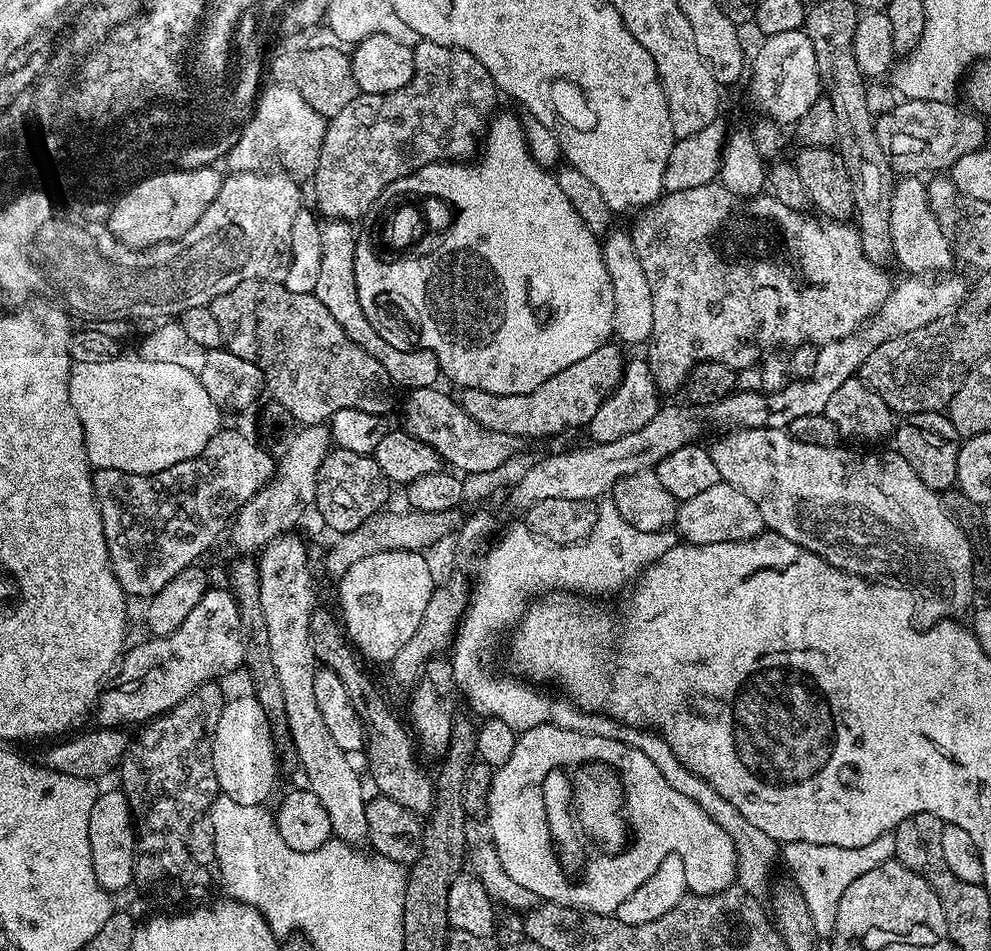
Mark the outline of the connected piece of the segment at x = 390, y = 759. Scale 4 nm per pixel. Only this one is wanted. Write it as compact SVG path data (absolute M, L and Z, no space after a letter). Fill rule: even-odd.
M317 606L310 614L310 646L314 650L317 661L323 667L333 671L342 682L343 689L349 695L350 706L354 706L354 714L364 724L366 753L368 752L368 772L376 783L375 791L379 795L390 798L406 810L417 814L428 814L432 811L432 802L436 798L433 777L416 761L417 751L409 729L392 713L390 705L384 701L378 685L372 676L363 668L361 657L352 647L344 625L337 613L328 608Z

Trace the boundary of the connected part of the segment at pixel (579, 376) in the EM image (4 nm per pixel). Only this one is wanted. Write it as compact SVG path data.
M615 343L603 344L594 354L586 354L582 362L574 362L574 366L566 366L566 370L558 370L554 378L546 378L538 390L530 390L530 394L490 394L477 388L460 388L458 403L474 422L486 426L490 430L498 430L502 434L510 434L536 440L539 436L556 436L567 428L583 429L598 414L598 406L615 390L624 376L626 356Z

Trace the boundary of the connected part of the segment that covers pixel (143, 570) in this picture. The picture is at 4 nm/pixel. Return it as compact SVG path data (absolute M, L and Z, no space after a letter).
M225 427L216 432L206 450L192 460L178 462L170 470L154 474L130 474L122 470L97 468L92 473L92 485L96 491L96 500L102 514L102 530L106 534L106 550L110 566L129 597L145 596L151 598L176 574L195 565L199 556L219 538L225 535L230 524L230 514L240 511L242 505L258 490L268 485L276 474L277 461L274 456L262 449L248 436L243 436L234 429Z

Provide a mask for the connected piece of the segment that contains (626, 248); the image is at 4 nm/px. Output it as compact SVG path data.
M609 231L602 240L606 274L610 274L610 286L614 288L612 331L621 345L640 344L644 346L651 340L654 330L652 287L650 282L646 282L646 270L642 270L642 262L638 262L638 250L634 250L631 235L627 231L616 231Z

